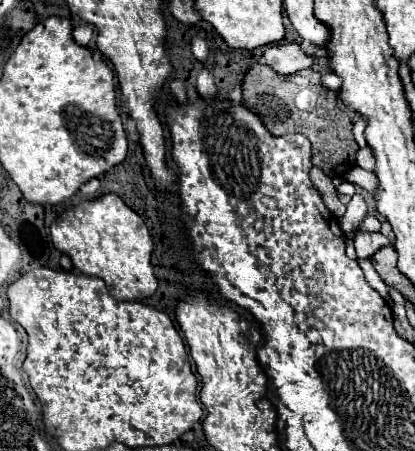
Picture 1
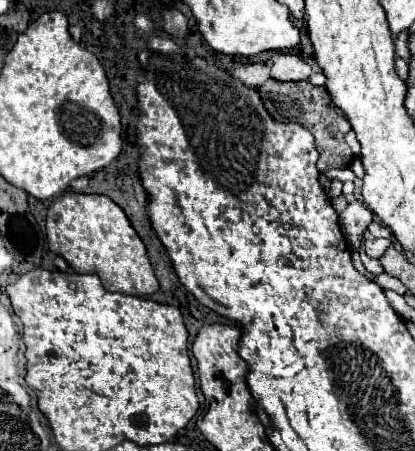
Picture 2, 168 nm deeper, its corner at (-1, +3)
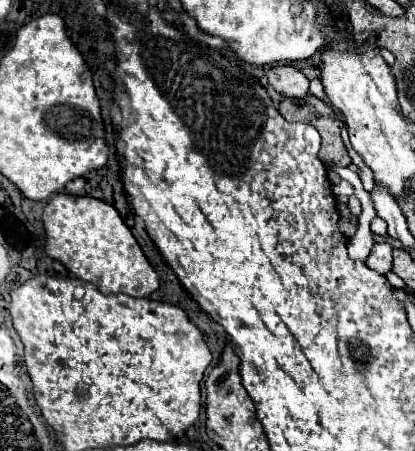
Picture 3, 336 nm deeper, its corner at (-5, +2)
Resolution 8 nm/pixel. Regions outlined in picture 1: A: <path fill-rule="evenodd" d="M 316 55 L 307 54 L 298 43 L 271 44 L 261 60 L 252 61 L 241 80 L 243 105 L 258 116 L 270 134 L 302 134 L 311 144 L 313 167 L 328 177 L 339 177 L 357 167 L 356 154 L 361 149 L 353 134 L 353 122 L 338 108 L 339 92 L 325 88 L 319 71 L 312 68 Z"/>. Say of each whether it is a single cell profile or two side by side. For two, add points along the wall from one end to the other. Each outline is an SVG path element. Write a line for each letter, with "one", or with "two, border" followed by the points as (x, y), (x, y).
A: two, border (261, 59), (280, 75), (311, 67)

